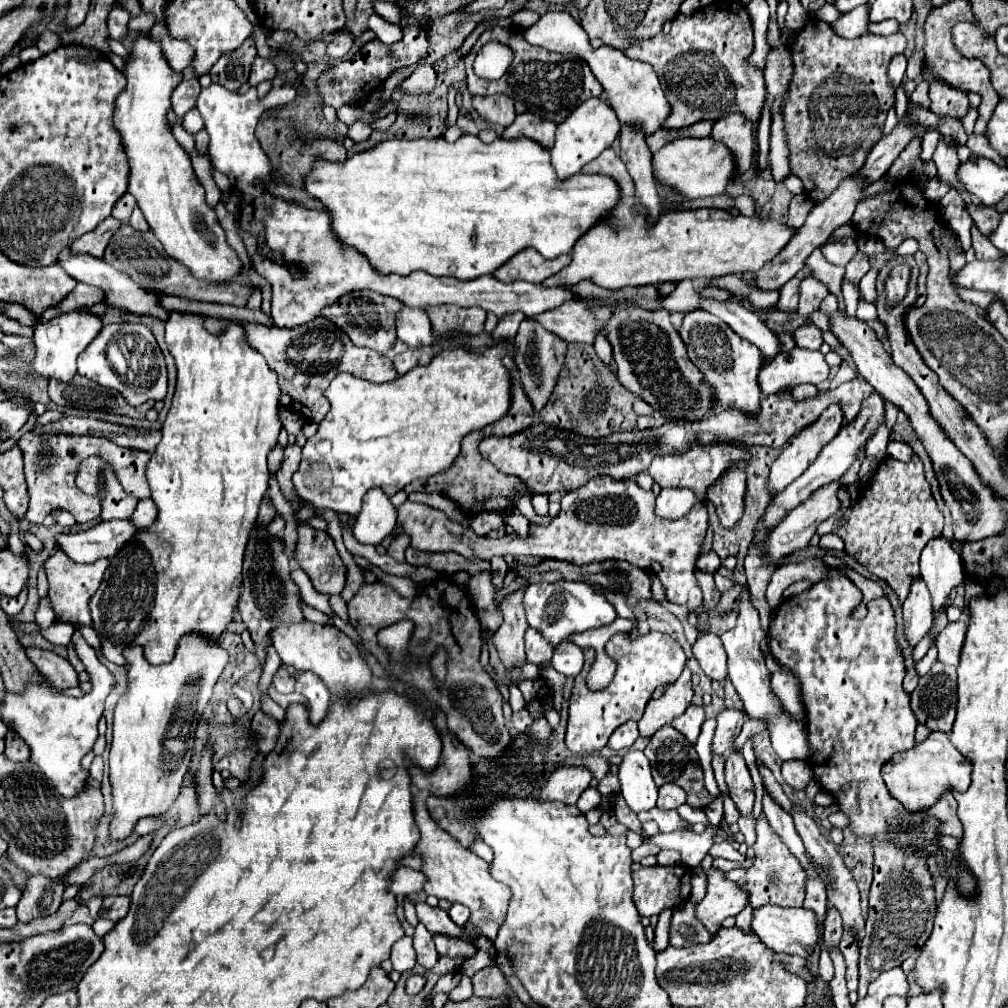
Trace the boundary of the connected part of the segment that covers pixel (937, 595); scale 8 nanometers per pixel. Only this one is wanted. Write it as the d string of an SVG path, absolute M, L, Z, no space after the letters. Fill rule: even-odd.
M943 537L929 541L929 545L921 553L921 577L929 587L931 601L933 601L933 629L931 637L933 643L937 635L947 627L947 599L949 593L965 583L965 569L963 561L953 545Z

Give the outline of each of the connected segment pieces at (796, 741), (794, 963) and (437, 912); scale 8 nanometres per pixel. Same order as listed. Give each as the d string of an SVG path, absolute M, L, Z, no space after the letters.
M743 591L741 597L741 613L737 619L735 629L725 631L721 635L721 641L725 645L727 651L727 669L729 669L729 679L735 685L745 711L751 719L759 719L765 721L769 737L771 737L771 745L775 749L775 753L787 761L787 759L799 759L799 761L811 761L811 757L815 755L813 749L809 749L809 739L805 737L805 723L795 721L779 703L779 699L775 697L775 693L771 691L771 673L765 667L765 657L761 657L761 649L759 643L765 637L765 631L759 625L759 615L753 609L751 601L749 601L749 591Z
M775 953L775 957L777 957L777 961L781 961L787 969L789 969L789 973L797 973L797 975L801 975L807 983L811 983L813 979L811 979L811 975L805 971L805 959L801 959L801 957L789 957L787 953Z
M419 901L417 903L417 917L431 933L445 933L445 935L453 935L453 937L463 937L461 927L455 925L451 921L451 917L447 915L447 911L443 911L439 907L429 907L427 903Z

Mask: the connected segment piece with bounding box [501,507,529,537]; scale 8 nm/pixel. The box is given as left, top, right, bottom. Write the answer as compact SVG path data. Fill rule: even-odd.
M509 509L509 511L505 511L505 513L501 513L501 517L505 519L505 523L507 525L511 525L513 529L515 529L515 533L519 535L519 537L527 537L529 535L529 521L519 513L519 509Z

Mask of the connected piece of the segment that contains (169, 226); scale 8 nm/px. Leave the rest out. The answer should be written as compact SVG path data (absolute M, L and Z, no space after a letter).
M141 31L139 39L129 51L129 57L125 59L123 75L125 75L127 85L115 99L115 129L121 135L127 163L129 163L129 189L127 191L137 199L137 207L143 211L151 231L161 241L169 257L173 257L183 267L187 267L187 271L195 279L201 279L207 283L231 283L237 275L245 271L245 265L237 257L237 253L229 247L225 239L225 231L221 229L215 211L205 203L205 189L201 187L201 183L197 181L193 173L191 159L173 137L171 125L167 123L167 111L171 109L171 93L183 81L183 73L175 73L169 67L161 45L151 37L151 31Z

